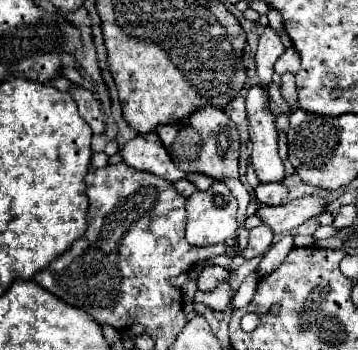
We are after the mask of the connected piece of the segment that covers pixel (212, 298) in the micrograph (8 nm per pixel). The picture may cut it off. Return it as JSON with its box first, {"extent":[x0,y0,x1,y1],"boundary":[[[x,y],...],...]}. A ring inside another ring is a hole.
{"extent":[193,279,233,313],"boundary":[[[225,279],[225,281],[223,281],[219,287],[215,287],[213,291],[209,291],[209,293],[197,291],[195,297],[193,297],[193,301],[203,303],[203,305],[211,307],[213,311],[221,311],[221,313],[227,313],[229,305],[231,305],[231,299],[233,299],[233,293],[231,293],[231,283],[229,283],[229,279]]]}

